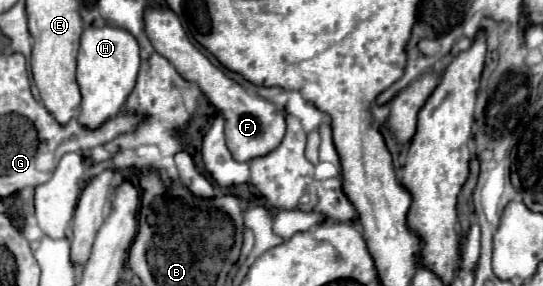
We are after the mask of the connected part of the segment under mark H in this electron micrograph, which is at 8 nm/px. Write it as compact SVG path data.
M105 23L103 27L89 25L81 35L81 47L77 55L77 83L81 89L81 113L79 121L97 129L105 119L115 117L125 103L139 71L139 45L123 27Z

